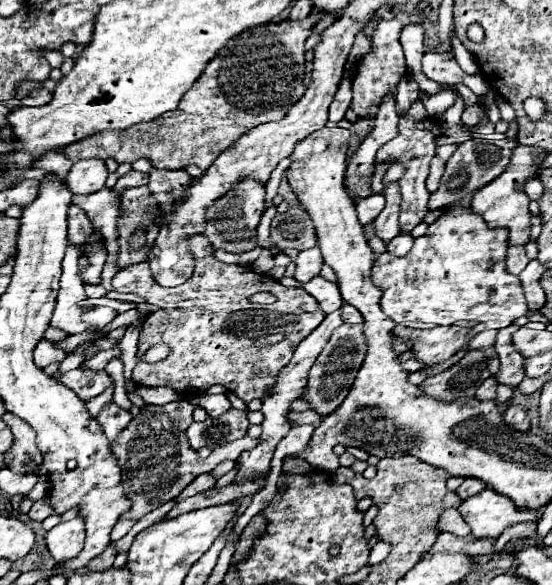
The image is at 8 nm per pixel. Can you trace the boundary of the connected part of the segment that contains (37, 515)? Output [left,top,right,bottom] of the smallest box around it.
[29,498,53,520]

